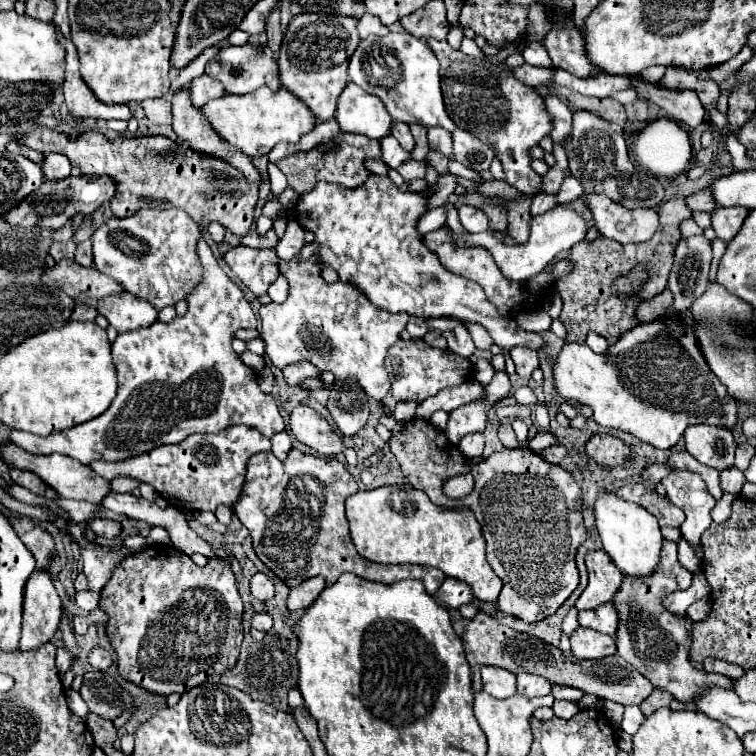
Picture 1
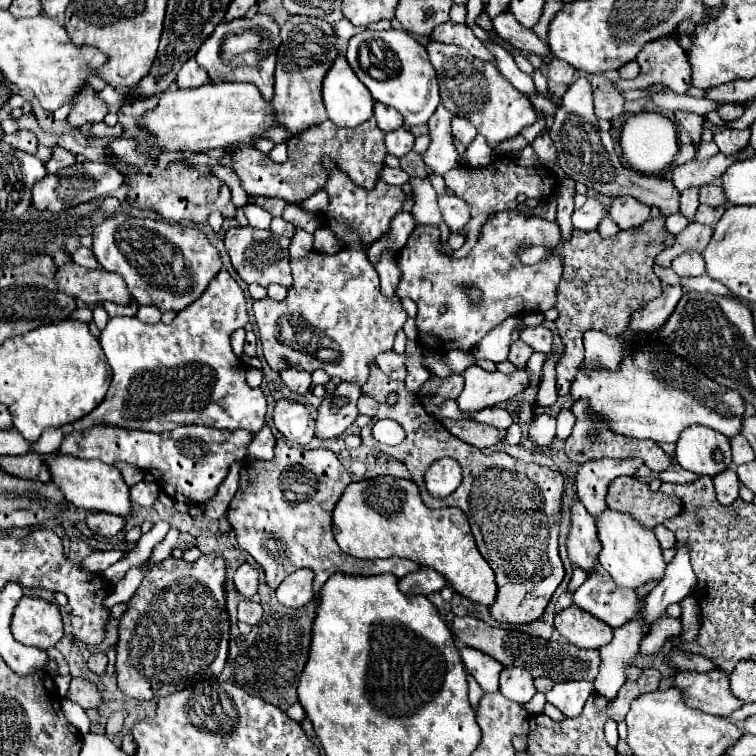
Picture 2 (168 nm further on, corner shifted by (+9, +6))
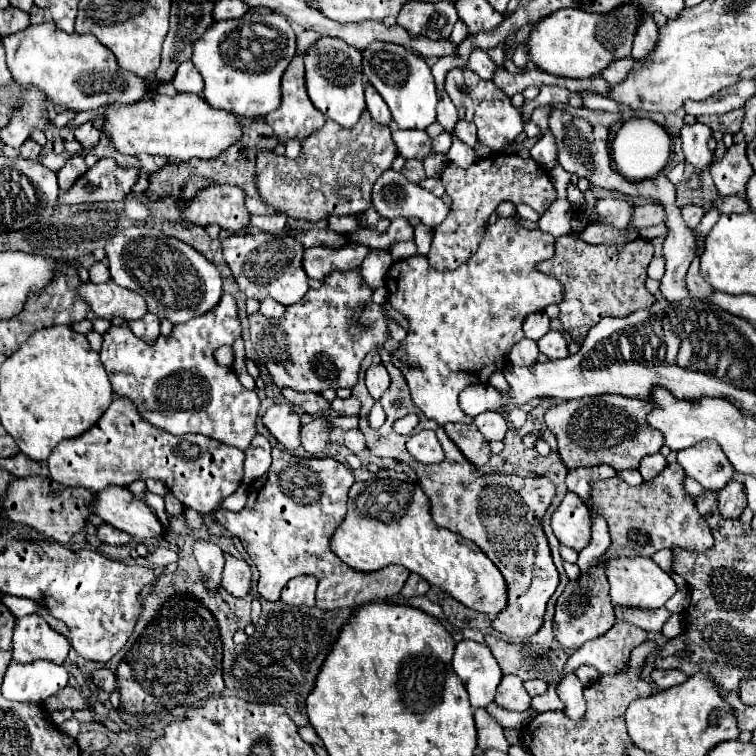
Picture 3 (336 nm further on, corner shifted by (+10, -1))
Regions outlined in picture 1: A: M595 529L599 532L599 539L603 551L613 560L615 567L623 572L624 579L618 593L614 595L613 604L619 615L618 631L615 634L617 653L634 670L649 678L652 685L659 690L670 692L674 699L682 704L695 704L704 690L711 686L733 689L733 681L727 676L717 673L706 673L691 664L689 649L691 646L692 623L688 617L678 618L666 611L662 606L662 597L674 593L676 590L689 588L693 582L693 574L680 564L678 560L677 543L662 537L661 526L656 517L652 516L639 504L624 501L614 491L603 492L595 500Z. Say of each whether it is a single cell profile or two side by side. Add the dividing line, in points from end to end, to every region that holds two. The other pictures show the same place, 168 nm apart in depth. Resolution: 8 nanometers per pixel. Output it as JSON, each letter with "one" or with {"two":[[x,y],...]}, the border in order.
{"A":{"two":[[664,539],[662,541],[659,561],[652,572],[642,576],[624,575]]}}

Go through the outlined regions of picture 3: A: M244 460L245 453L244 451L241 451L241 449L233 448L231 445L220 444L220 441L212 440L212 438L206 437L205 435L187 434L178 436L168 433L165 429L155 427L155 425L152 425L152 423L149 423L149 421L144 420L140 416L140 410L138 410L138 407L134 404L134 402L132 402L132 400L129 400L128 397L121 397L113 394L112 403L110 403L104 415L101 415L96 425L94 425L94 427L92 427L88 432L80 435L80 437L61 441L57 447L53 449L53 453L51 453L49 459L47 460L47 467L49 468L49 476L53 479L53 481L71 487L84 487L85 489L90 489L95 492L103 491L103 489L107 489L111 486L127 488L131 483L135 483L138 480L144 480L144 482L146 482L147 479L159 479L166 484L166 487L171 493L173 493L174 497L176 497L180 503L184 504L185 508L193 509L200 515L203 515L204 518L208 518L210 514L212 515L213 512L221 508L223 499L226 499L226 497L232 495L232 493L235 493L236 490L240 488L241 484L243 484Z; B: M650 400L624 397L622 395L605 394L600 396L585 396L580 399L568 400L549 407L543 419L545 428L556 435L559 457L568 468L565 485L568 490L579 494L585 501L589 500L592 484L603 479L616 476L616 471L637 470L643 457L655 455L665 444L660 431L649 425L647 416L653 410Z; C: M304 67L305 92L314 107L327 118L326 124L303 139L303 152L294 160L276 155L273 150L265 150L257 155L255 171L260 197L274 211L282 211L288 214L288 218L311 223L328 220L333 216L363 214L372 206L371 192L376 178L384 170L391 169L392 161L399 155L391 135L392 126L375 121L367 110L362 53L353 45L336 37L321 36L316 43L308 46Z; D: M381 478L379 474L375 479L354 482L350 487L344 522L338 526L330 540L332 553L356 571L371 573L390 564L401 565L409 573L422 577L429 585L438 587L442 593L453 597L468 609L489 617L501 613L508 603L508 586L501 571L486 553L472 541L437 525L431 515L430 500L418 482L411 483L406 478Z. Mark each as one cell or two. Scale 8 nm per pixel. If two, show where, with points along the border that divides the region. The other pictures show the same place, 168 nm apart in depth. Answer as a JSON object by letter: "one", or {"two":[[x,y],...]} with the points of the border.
{"A":"one","B":{"two":[[568,470],[579,466],[605,464],[615,471]]},"C":{"two":[[366,109],[352,126],[347,127],[331,119],[327,120]]},"D":"one"}

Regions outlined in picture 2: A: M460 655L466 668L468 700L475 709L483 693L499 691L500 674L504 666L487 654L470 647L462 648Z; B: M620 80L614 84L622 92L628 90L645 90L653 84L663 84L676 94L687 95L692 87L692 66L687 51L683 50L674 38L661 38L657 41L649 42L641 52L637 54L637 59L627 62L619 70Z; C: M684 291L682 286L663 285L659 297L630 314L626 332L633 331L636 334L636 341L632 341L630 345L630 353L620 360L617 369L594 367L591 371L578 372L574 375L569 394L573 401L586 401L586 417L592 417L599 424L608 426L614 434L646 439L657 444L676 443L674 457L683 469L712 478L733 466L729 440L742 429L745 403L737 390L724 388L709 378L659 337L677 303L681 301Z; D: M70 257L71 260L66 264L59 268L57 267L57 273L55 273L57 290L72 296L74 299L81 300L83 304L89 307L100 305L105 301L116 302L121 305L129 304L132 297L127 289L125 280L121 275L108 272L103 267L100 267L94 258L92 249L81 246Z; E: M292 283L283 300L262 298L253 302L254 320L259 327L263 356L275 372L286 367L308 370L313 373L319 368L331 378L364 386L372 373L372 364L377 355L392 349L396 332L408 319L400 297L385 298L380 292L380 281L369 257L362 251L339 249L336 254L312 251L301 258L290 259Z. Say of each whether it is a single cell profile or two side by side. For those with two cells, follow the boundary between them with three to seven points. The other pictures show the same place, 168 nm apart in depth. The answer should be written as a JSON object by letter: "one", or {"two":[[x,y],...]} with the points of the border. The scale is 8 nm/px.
{"A":{"two":[[466,673],[472,676],[484,692]]},"B":{"two":[[637,59],[640,72],[635,77],[621,79]]},"C":{"two":[[730,438],[717,429],[693,423],[680,432],[676,442]]},"D":{"two":[[71,261],[89,268],[99,266]]},"E":"one"}

